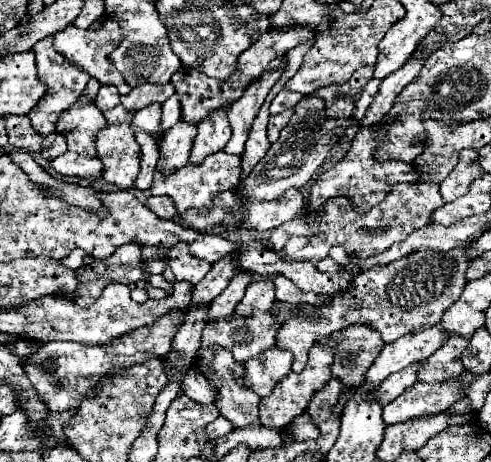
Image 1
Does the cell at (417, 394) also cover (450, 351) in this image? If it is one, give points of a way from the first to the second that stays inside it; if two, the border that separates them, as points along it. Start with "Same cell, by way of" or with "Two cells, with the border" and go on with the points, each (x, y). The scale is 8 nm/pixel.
Two cells, with the border (418, 381), (424, 383), (446, 383), (459, 381)

